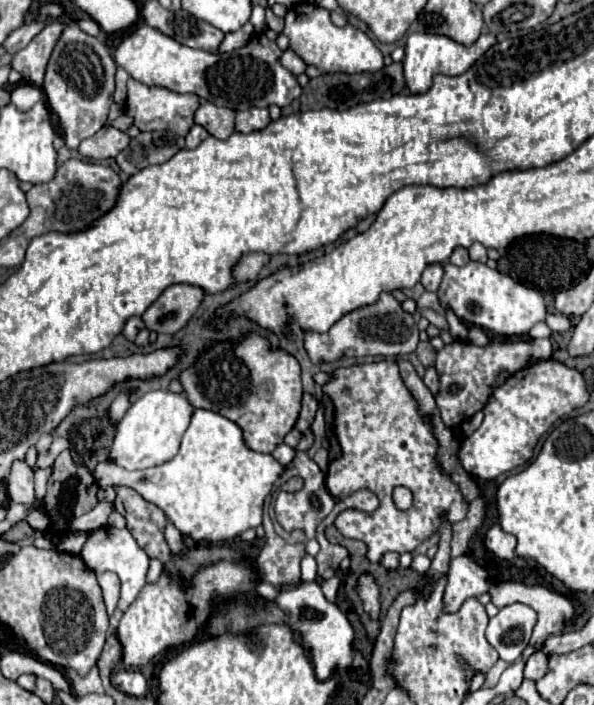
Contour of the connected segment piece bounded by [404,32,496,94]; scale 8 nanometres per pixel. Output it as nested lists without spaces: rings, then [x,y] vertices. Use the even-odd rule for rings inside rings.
[[[424,32],[410,34],[406,42],[406,58],[404,58],[404,78],[406,78],[410,92],[414,94],[426,92],[432,86],[434,74],[446,74],[446,76],[464,74],[494,44],[496,44],[496,36],[490,32],[484,32],[470,48],[454,42],[452,38],[438,36],[438,34],[424,34]]]

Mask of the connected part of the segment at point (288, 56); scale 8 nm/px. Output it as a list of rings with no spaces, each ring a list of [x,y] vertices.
[[[286,50],[284,54],[282,54],[282,66],[284,68],[288,68],[294,76],[298,76],[298,74],[302,74],[304,72],[304,68],[306,68],[306,64],[292,52],[292,50]]]

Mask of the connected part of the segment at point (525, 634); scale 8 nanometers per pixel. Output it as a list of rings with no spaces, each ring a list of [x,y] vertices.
[[[510,604],[490,618],[486,628],[486,640],[496,648],[502,660],[514,662],[528,646],[532,628],[536,622],[534,610],[526,604]]]

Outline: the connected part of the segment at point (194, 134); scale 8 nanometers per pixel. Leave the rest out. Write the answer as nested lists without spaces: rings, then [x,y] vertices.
[[[198,124],[192,126],[190,132],[188,132],[188,136],[186,136],[186,148],[196,148],[206,136],[208,136],[208,132],[202,126],[198,126]]]

